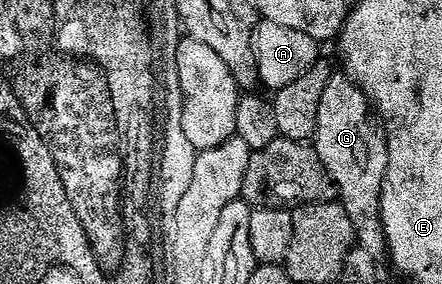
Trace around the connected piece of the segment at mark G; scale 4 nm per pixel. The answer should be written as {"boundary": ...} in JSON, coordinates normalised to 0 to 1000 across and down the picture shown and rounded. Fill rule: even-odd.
{"boundary":[[[753,257],[729,310],[710,479],[710,560],[733,585],[735,609],[769,669],[765,711],[783,736],[783,764],[792,764],[792,792],[805,824],[803,852],[839,898],[867,901],[873,859],[860,775],[860,683],[878,577],[878,528],[867,458],[837,387],[833,345],[776,257]]]}

